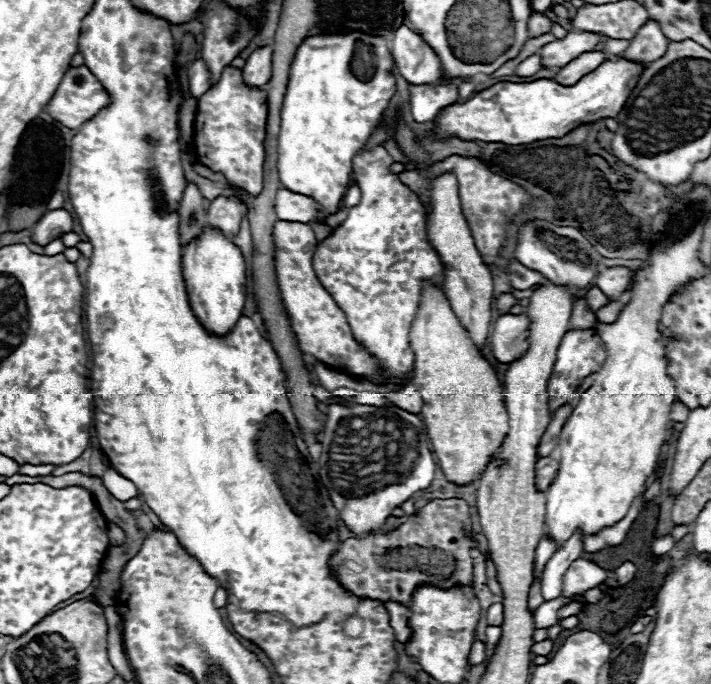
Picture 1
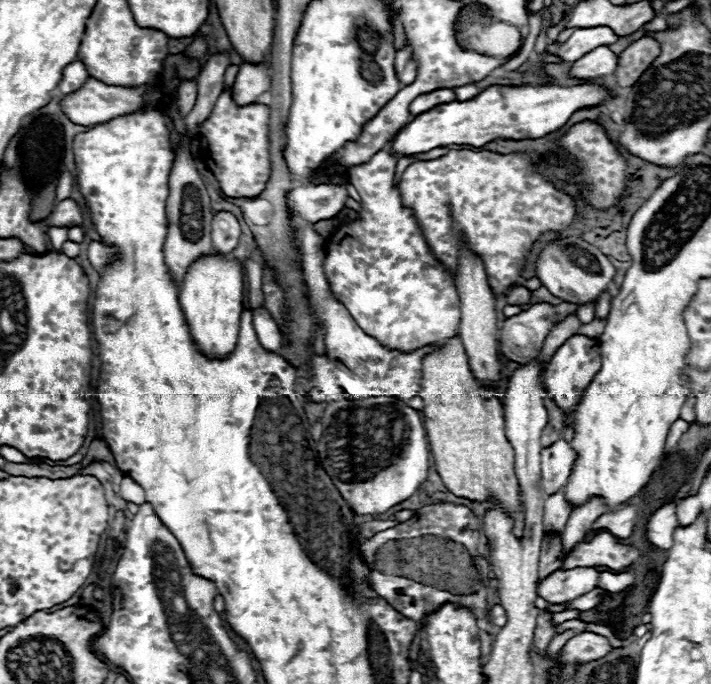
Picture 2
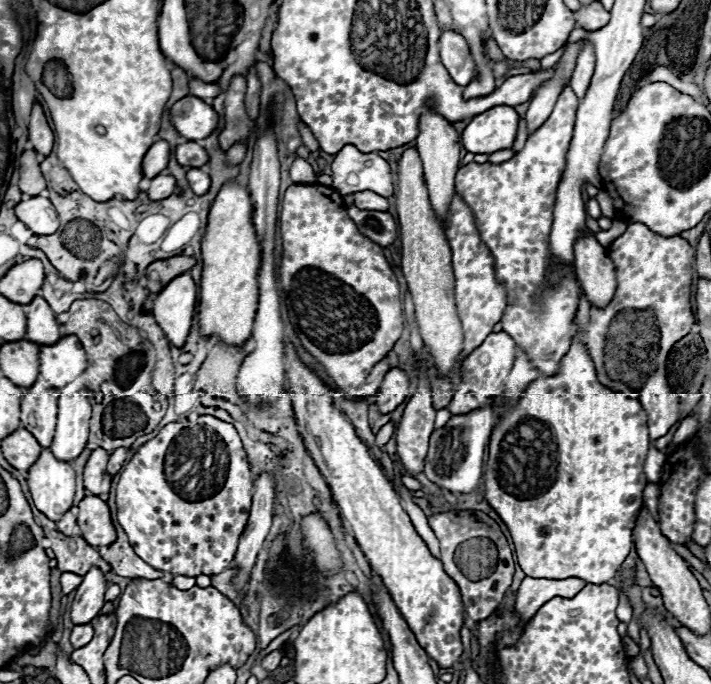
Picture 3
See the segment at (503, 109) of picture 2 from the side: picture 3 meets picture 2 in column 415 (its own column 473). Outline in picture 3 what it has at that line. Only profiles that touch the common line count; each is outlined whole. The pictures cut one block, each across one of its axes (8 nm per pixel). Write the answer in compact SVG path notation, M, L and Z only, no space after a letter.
M494 106L478 116L462 132L462 144L472 154L492 154L504 148L512 148L518 132L518 120L514 108Z

